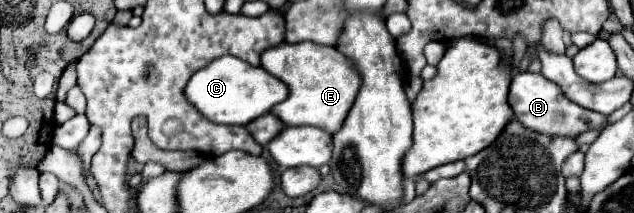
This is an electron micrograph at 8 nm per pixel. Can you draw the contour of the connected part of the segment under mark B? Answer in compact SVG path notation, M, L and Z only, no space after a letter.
M517 72L513 76L511 88L509 88L509 106L513 108L515 118L523 126L535 132L553 134L553 136L579 136L591 128L603 128L607 120L603 114L597 114L573 104L563 96L557 84L543 78L543 74L533 74L533 72Z

